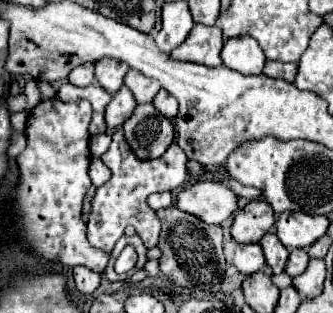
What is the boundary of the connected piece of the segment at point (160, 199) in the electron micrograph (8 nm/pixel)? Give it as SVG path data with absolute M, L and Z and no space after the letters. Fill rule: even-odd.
M161 192L161 194L151 194L147 202L153 210L163 210L173 204L173 198L171 198L171 192Z

